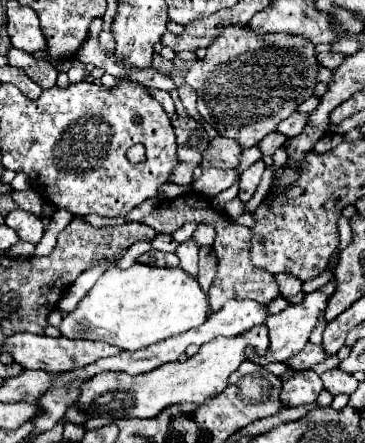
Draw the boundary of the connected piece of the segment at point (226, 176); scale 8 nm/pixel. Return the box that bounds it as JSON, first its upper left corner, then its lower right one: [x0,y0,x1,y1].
[192,170,240,198]

